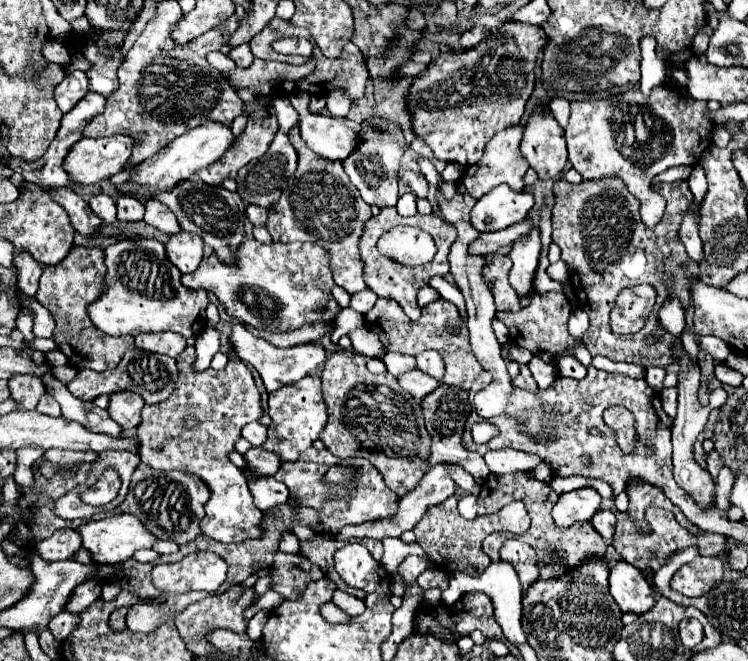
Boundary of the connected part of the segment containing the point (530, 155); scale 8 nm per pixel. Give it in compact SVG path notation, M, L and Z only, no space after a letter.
M543 105L533 109L523 129L521 153L539 179L555 179L567 165L563 129Z

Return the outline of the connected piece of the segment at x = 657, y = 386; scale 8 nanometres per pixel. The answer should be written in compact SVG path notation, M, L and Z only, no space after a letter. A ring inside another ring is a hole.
M650 367L647 368L647 377L645 377L645 381L647 381L647 385L653 389L653 391L663 390L663 381L666 376L666 371L663 368L659 367Z

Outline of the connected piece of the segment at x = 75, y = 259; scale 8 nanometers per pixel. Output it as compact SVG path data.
M74 246L60 263L45 268L39 279L37 301L55 319L55 333L51 339L57 343L59 351L69 359L69 365L73 369L93 369L93 371L113 369L121 361L123 353L127 349L135 347L133 337L105 335L89 319L87 307L101 297L101 293L105 289L105 273L107 273L107 267L103 263L101 249Z

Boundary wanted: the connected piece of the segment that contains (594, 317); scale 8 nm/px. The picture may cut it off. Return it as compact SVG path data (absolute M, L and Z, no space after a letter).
M617 177L581 181L579 185L557 179L553 185L555 205L551 239L559 245L561 259L569 267L579 307L589 315L591 325L583 341L591 355L603 355L603 327L609 327L607 317L621 289L651 283L657 291L657 307L661 307L669 295L667 286L673 278L677 283L675 295L681 299L683 307L689 303L689 283L699 277L699 263L687 255L679 239L679 225L693 201L693 193L687 181L663 183L663 189L655 187L655 191L667 199L667 211L655 227L647 227L639 217L639 201Z

